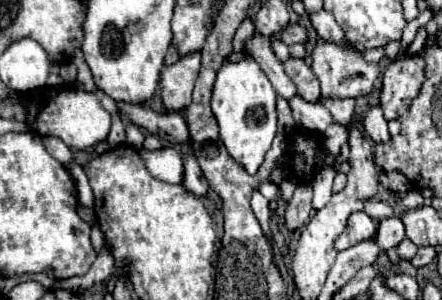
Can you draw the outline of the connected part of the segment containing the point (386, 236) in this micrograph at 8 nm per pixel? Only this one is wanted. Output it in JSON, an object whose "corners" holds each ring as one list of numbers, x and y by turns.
{"corners":[[386,217,378,221,378,235,376,243,386,251,390,247,396,247,404,239,404,223,398,217]]}

